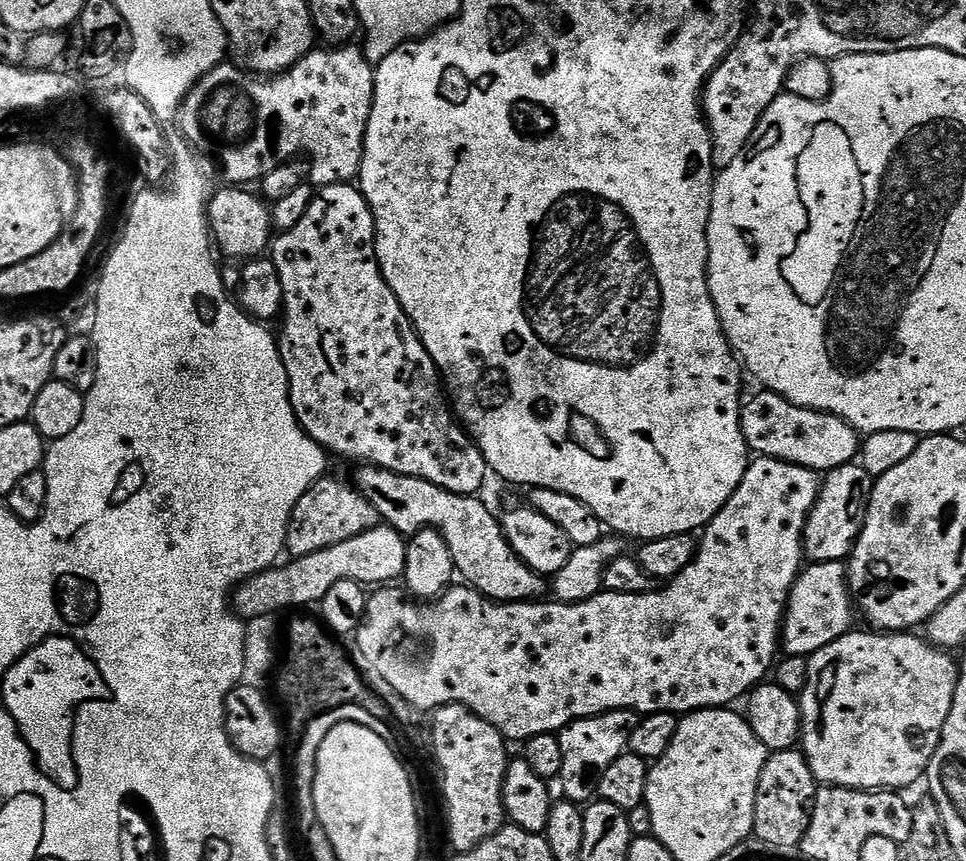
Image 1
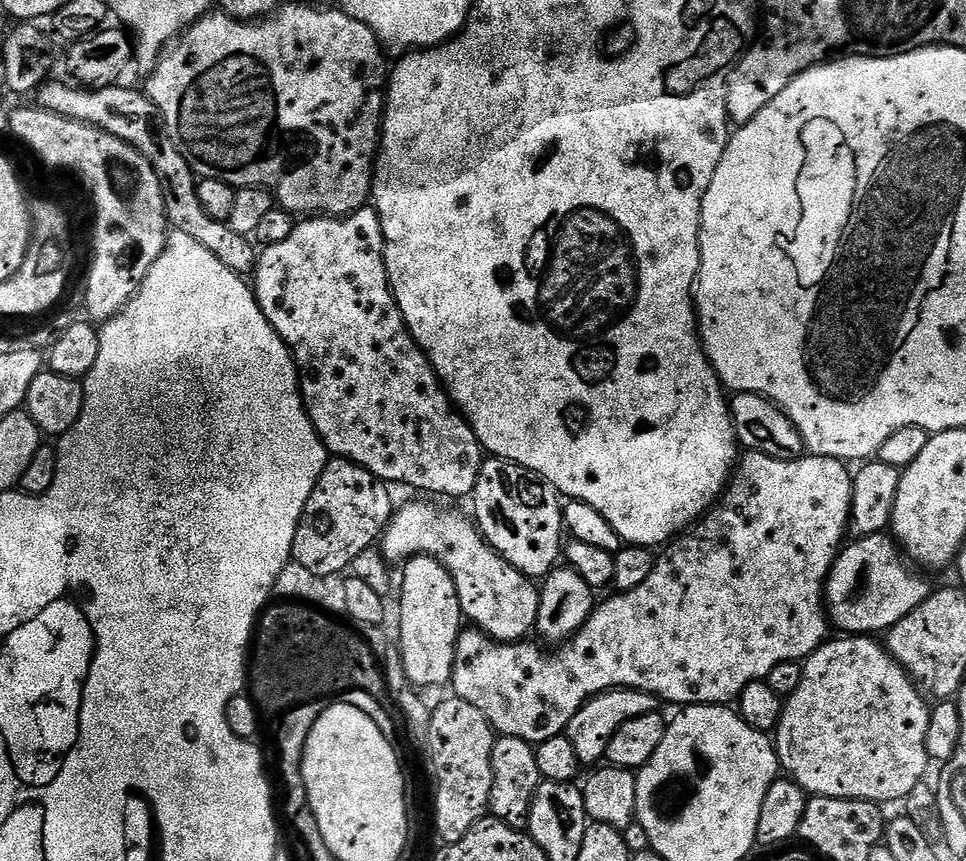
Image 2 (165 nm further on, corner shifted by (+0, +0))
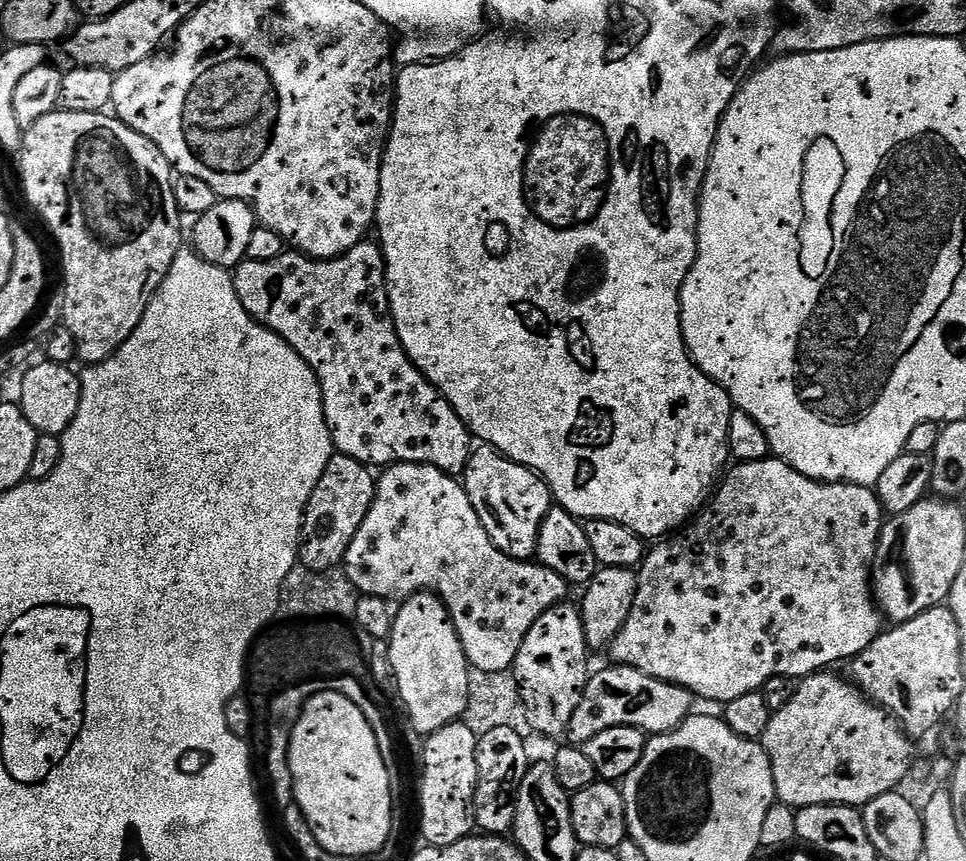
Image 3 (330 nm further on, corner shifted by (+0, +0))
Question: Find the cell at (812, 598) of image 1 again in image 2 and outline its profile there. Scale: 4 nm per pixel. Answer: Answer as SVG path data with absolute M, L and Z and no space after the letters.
M891 535L861 536L853 541L852 545L841 547L840 555L828 574L824 590L827 615L844 634L887 633L888 629L902 622L906 614L922 606L930 585L907 568L909 565Z

